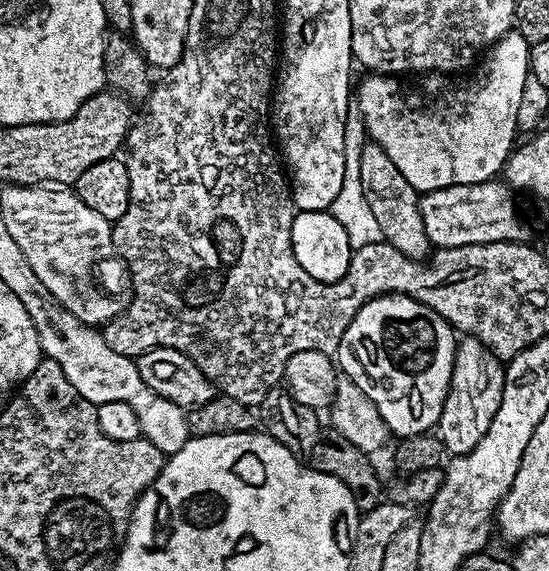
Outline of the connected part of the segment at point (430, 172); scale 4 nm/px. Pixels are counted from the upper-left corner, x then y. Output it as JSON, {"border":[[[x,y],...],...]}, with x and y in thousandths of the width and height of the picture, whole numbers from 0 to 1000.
{"border":[[[940,53],[922,56],[887,84],[847,145],[831,145],[803,166],[783,168],[772,180],[772,194],[750,187],[727,142],[712,138],[721,135],[707,128],[678,128],[672,138],[658,142],[656,154],[652,145],[645,159],[672,245],[703,261],[709,287],[729,299],[760,336],[891,319],[913,305],[942,249],[940,200],[965,130],[964,88],[964,75]]]}

